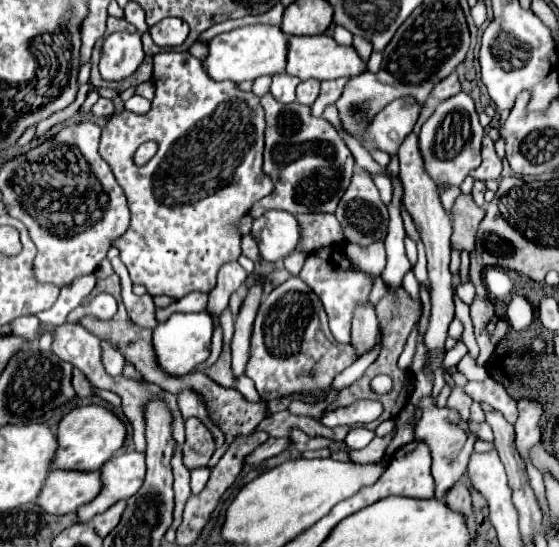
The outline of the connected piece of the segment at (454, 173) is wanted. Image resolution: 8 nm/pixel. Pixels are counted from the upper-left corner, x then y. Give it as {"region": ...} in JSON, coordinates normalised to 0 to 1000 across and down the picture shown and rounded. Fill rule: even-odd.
{"region":[[[819,168],[805,183],[791,183],[773,212],[755,227],[748,245],[751,282],[758,289],[758,307],[766,322],[784,336],[784,347],[794,340],[823,340],[826,329],[848,311],[859,293],[859,260],[866,249],[866,234],[855,223],[855,208],[844,179],[834,168]],[[784,238],[784,260],[780,260]]]}

